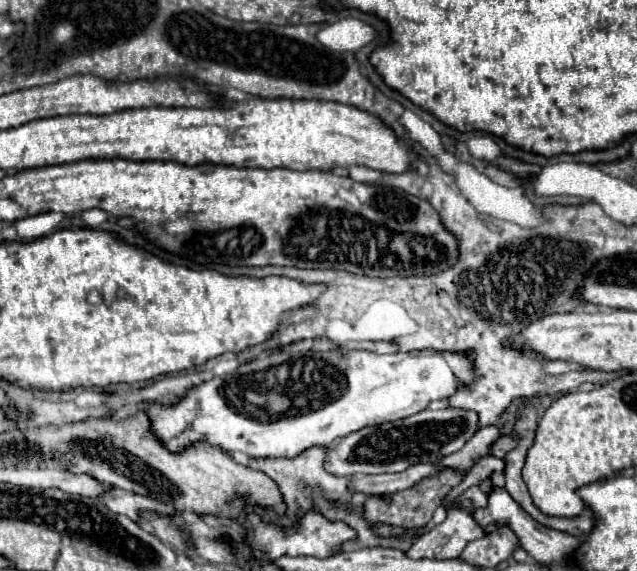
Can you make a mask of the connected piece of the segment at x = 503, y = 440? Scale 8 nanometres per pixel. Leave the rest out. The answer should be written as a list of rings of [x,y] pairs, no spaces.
[[[503,435],[503,437],[499,437],[499,439],[495,441],[491,453],[493,453],[495,457],[505,457],[511,449],[515,449],[515,437],[513,437],[513,435]]]

